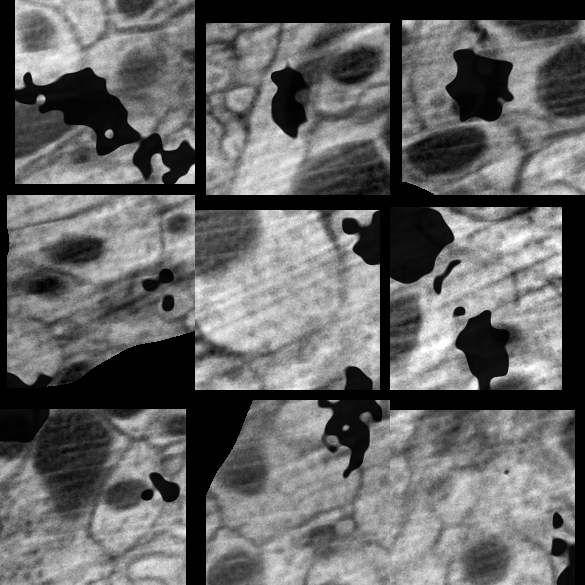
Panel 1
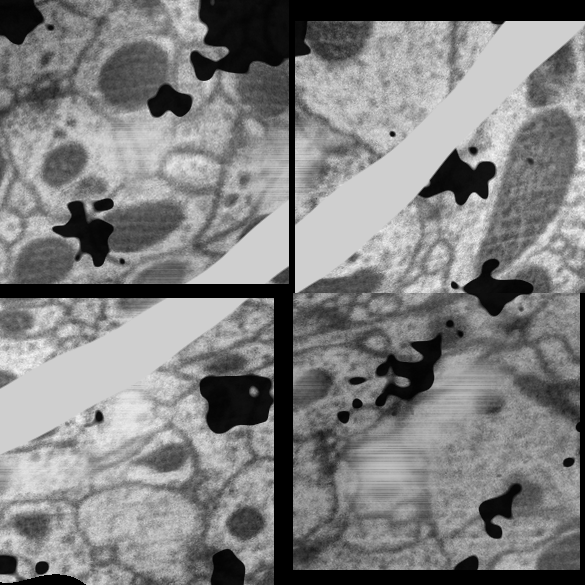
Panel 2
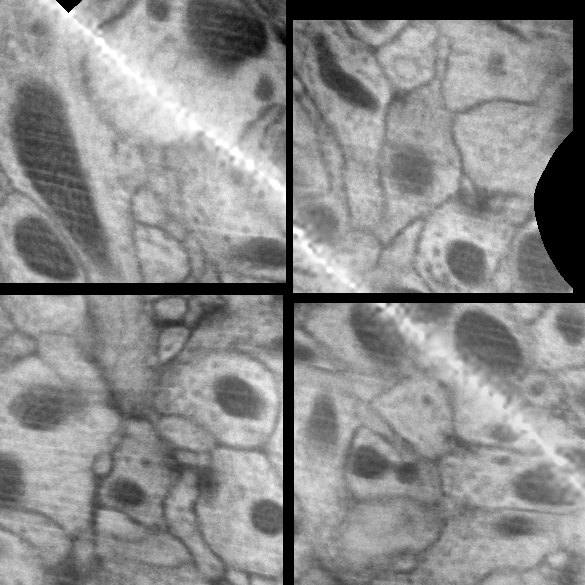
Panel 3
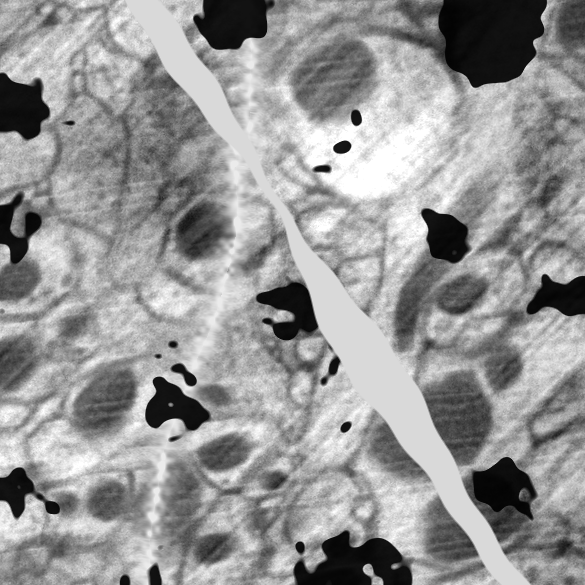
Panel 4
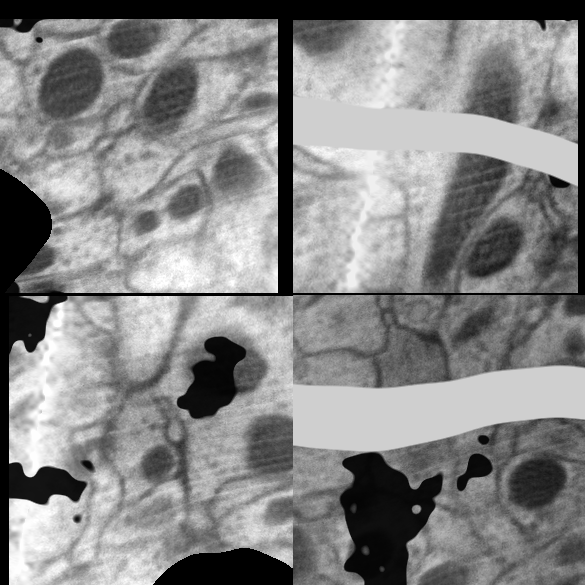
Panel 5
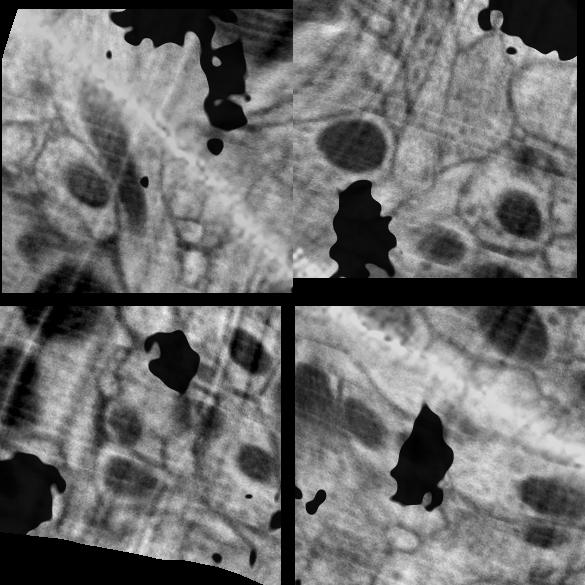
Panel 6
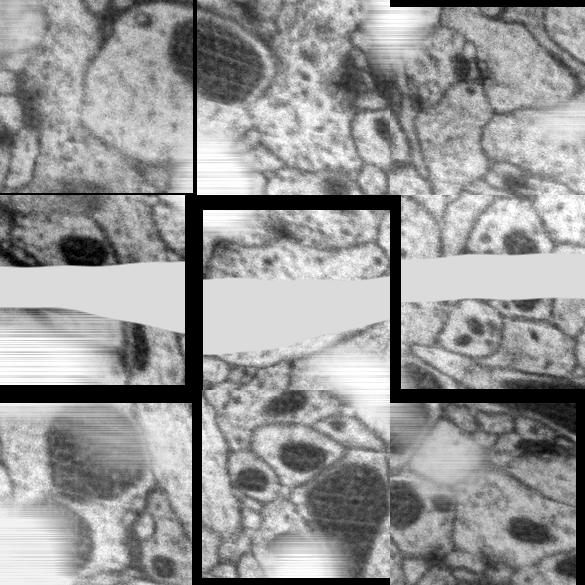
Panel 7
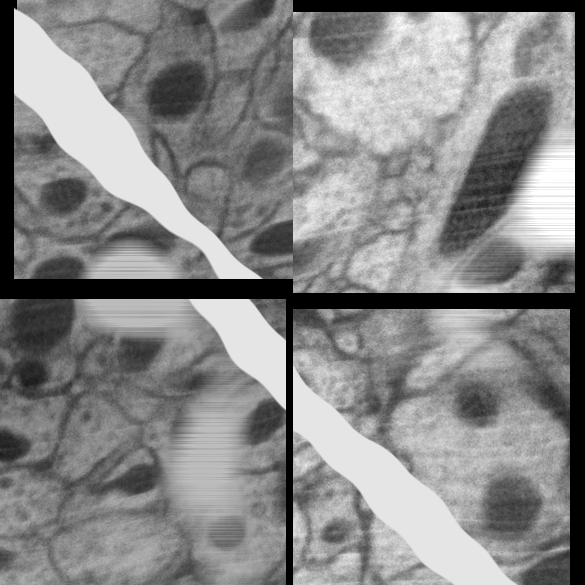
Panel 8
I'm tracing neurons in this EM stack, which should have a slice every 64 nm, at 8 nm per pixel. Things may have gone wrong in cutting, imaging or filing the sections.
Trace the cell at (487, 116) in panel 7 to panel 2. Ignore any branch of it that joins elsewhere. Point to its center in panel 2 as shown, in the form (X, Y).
(129, 67)

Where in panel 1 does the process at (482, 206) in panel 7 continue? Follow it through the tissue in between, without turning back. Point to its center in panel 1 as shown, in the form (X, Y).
(477, 291)

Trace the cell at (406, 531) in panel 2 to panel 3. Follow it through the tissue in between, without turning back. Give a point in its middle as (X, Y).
(161, 549)

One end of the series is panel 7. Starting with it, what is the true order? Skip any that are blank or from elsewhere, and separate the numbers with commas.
7, 1, 4, 6, 5, 3, 8, 2

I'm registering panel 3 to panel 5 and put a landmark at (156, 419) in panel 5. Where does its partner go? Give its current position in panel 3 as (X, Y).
(123, 451)

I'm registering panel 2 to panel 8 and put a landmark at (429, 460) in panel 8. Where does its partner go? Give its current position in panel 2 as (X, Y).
(444, 454)

